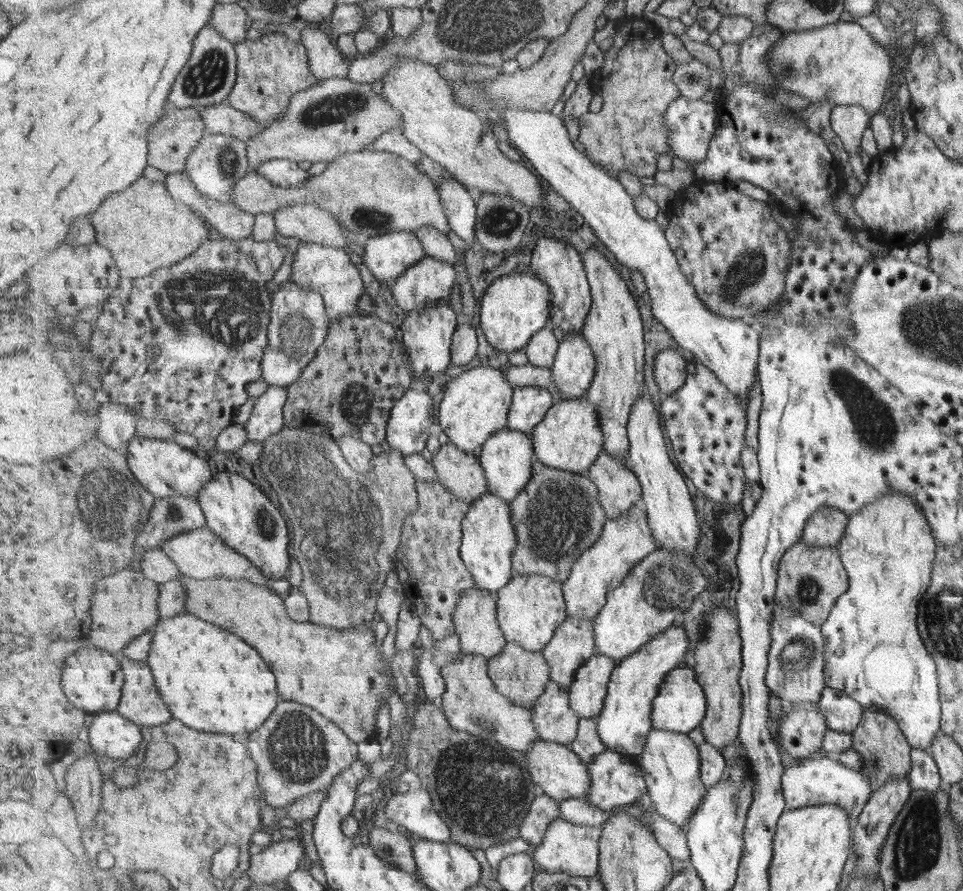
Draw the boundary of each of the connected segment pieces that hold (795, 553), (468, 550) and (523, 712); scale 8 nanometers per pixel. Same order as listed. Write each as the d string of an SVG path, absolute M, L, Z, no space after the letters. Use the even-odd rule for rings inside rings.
M801 538L793 547L787 549L781 559L776 592L779 606L795 608L803 618L823 626L827 621L835 602L849 589L848 570L841 560L839 549L807 545Z
M487 492L470 504L464 520L464 538L460 554L480 589L496 594L516 575L513 570L513 552L517 548L517 531L512 520L511 504L501 495Z
M464 653L443 666L441 674L445 677L445 692L441 696L442 710L457 730L484 736L488 740L495 739L511 750L525 753L541 739L533 723L533 710L516 705L500 693L488 673L488 661L483 655Z

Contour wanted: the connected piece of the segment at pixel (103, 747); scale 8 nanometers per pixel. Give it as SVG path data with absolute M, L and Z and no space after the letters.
M118 710L95 715L89 727L89 743L99 756L128 759L139 751L143 739L142 726Z

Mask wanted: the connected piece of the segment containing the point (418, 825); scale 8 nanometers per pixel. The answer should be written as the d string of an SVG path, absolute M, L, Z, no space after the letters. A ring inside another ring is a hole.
M424 789L394 793L385 807L387 818L401 824L414 836L432 842L449 843L449 825L437 813L431 793Z

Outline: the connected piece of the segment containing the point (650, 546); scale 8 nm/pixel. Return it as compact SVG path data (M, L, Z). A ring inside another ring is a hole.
M642 504L633 505L627 513L608 519L599 540L578 558L568 580L564 582L568 616L595 619L606 606L608 594L625 580L635 565L657 549L649 515Z

